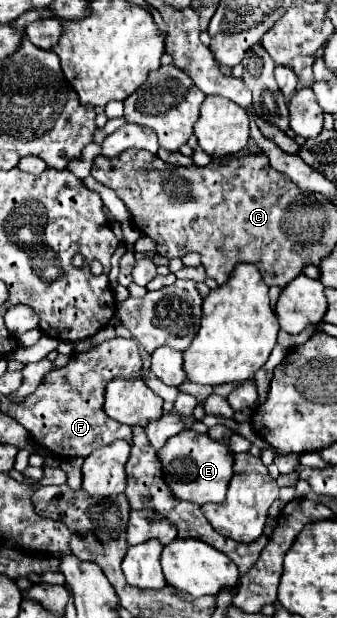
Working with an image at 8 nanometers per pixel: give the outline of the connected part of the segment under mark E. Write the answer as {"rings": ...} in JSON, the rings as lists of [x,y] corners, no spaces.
{"rings":[[[182,430],[182,434],[176,434],[166,442],[166,446],[158,452],[158,458],[162,462],[164,482],[176,498],[194,502],[198,506],[208,502],[222,502],[226,498],[234,458],[224,444],[210,440],[208,434]]]}

